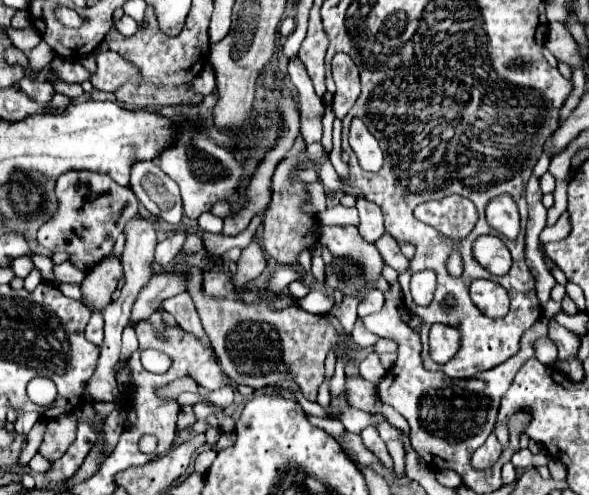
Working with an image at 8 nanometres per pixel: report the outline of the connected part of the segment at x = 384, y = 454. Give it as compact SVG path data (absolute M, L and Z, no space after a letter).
M374 424L366 426L362 432L360 432L360 438L362 438L362 444L380 460L380 464L384 464L386 468L392 470L392 458L384 446L384 440L378 436L378 430Z

